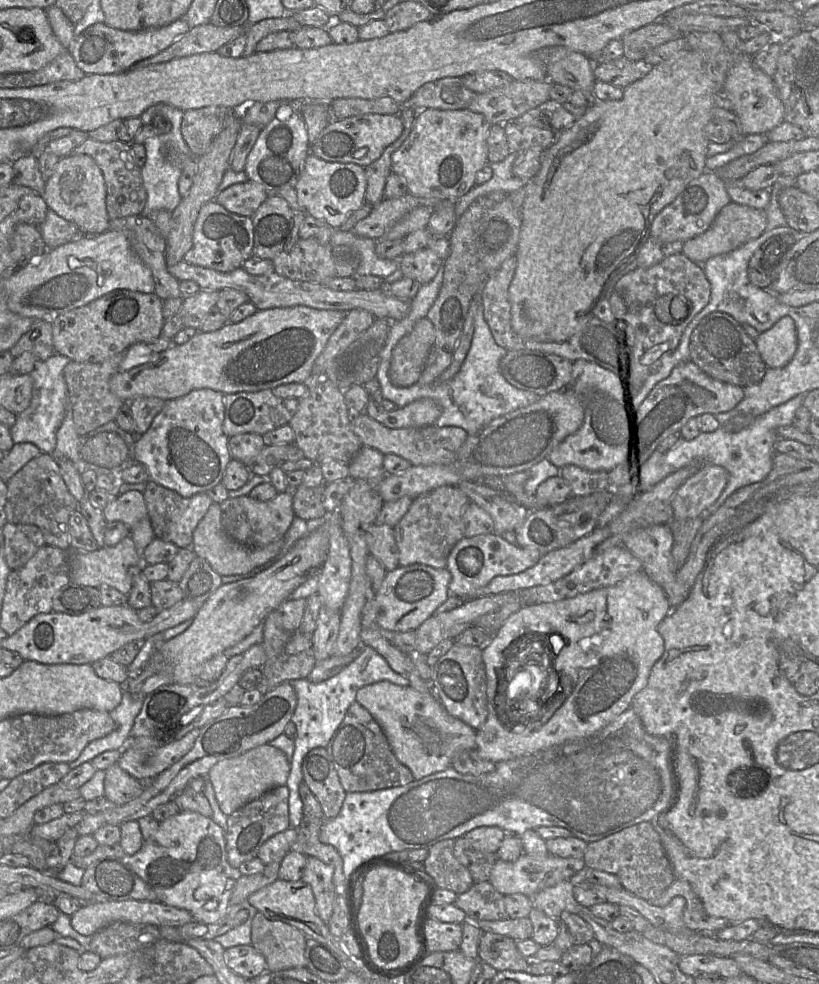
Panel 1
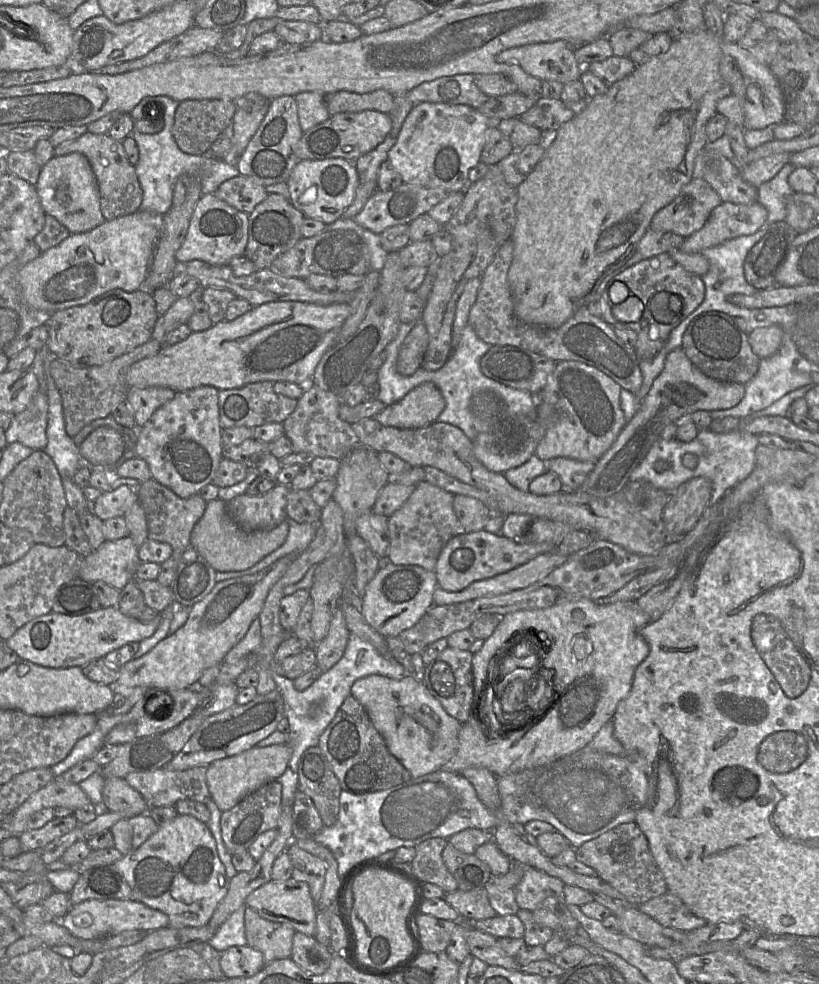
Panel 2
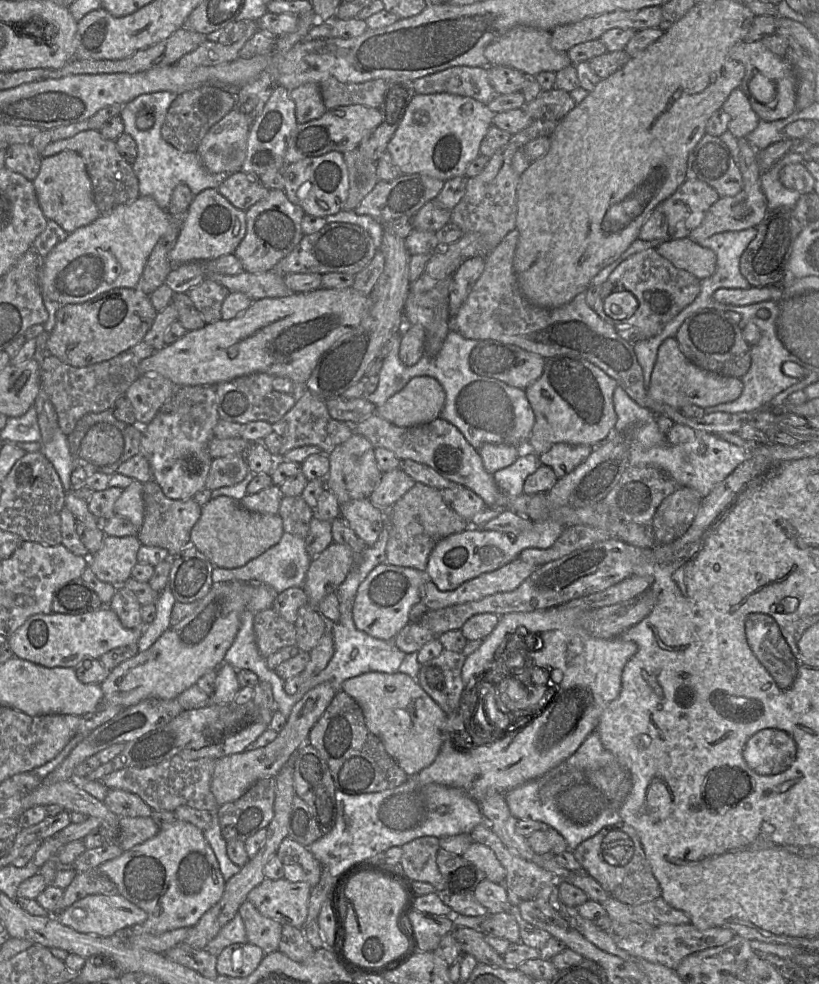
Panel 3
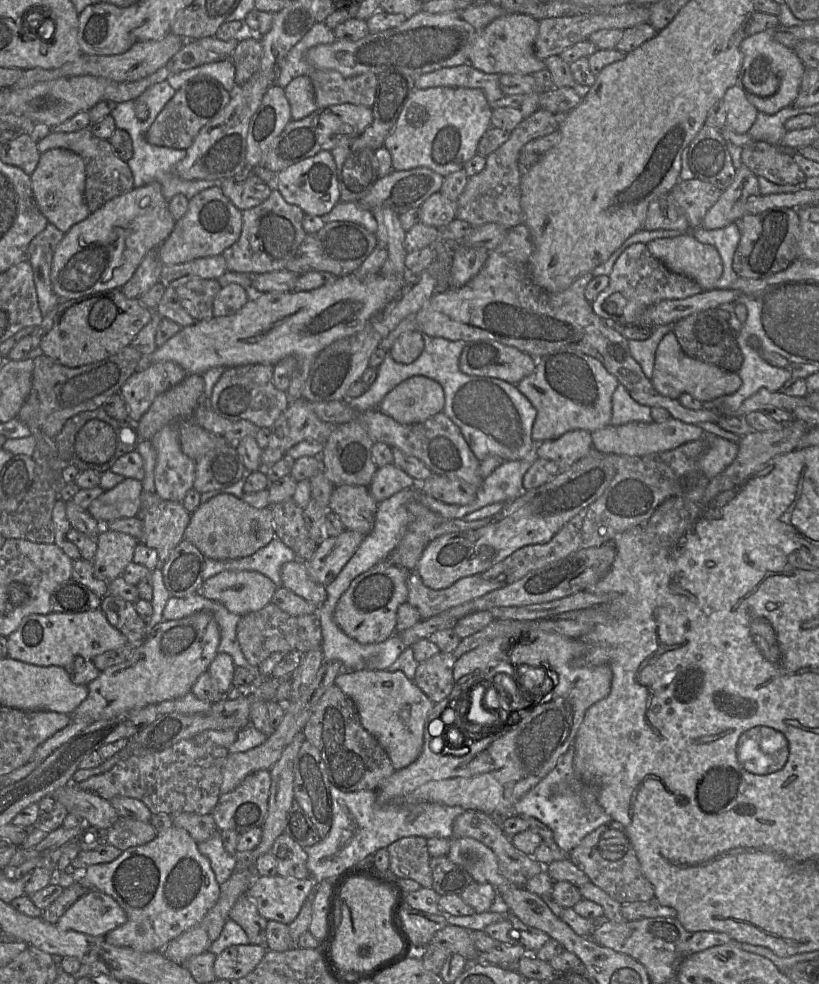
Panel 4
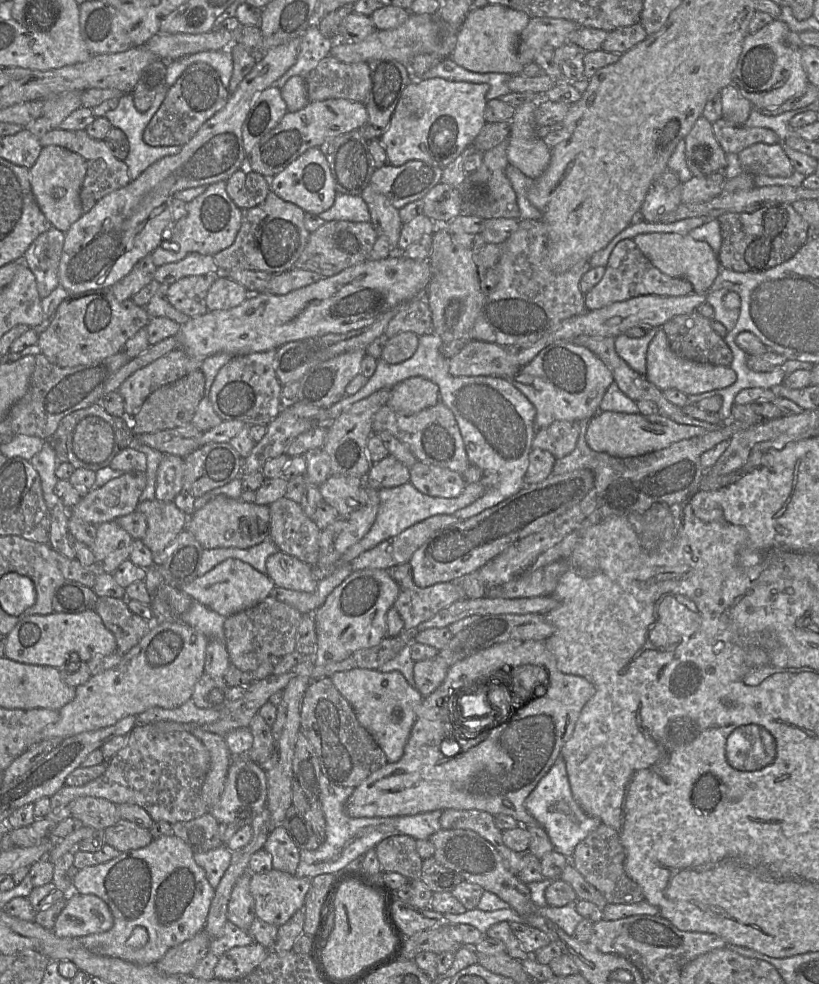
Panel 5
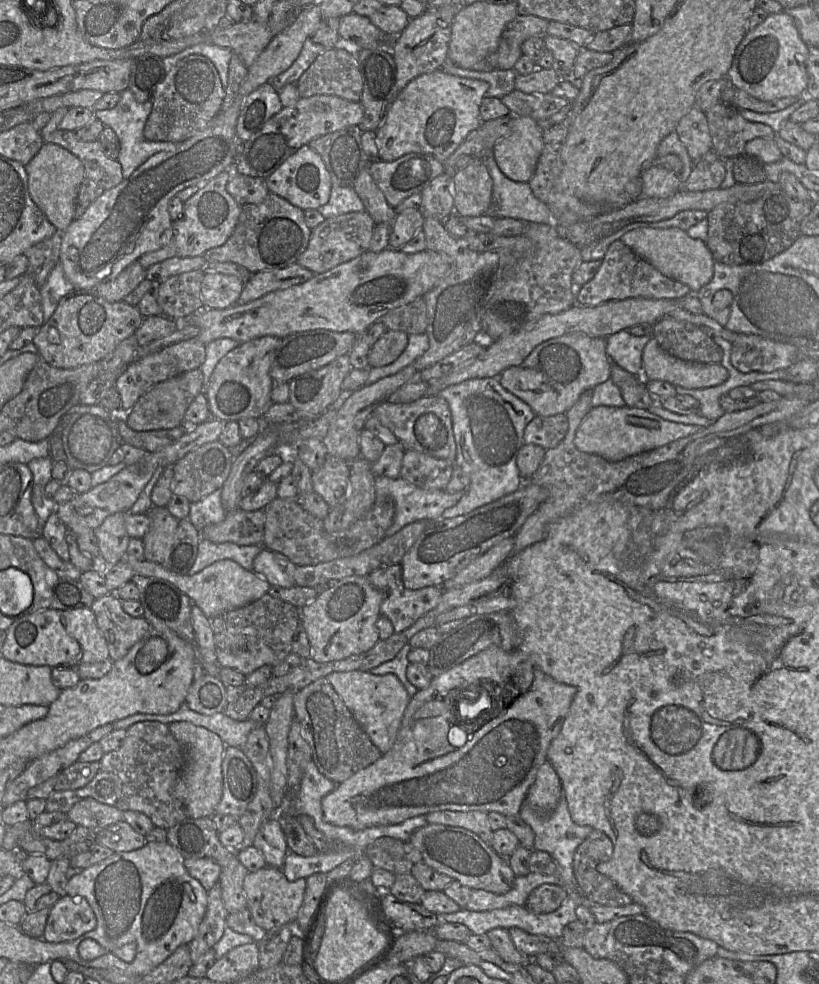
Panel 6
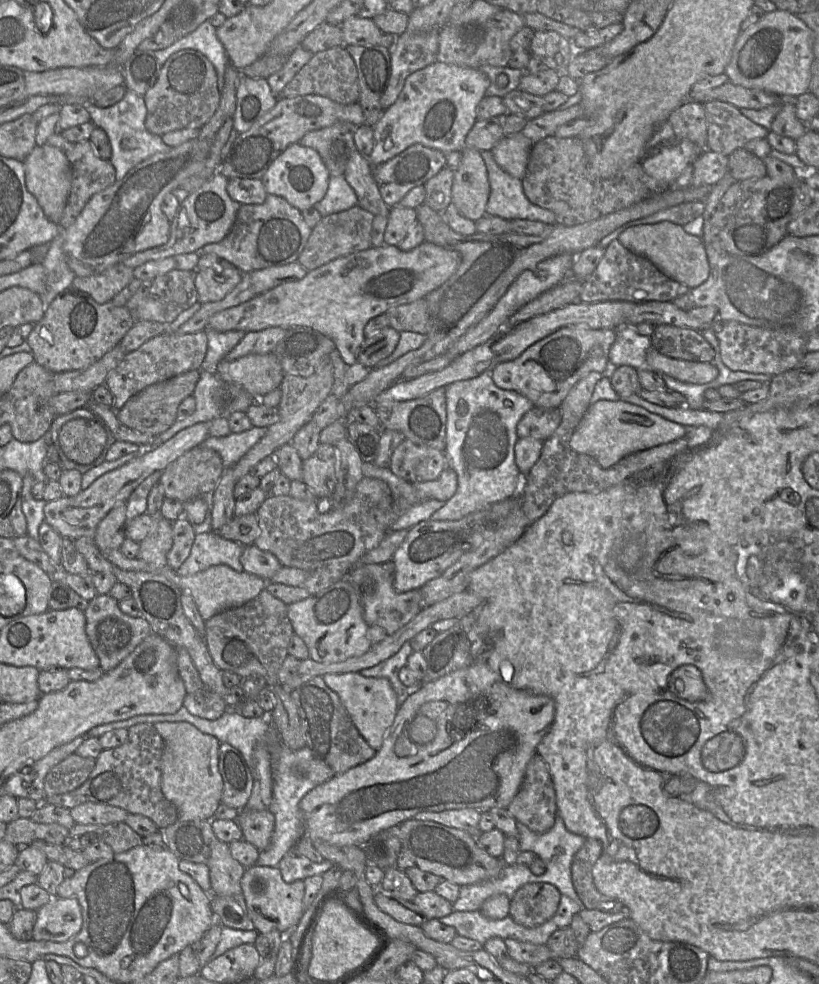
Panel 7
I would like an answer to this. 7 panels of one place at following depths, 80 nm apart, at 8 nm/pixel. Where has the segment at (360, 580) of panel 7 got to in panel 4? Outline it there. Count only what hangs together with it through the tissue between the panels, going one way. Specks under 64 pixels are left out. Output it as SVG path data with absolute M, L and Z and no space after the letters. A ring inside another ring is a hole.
M417 570L408 571L406 603L419 611L422 620L427 620L508 584L505 580L486 579L483 574L464 577L448 588L433 590L423 584Z

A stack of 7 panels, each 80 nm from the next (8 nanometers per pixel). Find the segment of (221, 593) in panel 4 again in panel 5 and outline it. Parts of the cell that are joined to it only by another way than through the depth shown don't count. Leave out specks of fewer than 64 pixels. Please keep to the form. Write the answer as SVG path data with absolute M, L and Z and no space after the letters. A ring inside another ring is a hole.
M226 559L216 565L203 576L196 577L181 590L197 601L220 615L228 617L232 614L255 606L270 596L274 582L264 573L238 559Z

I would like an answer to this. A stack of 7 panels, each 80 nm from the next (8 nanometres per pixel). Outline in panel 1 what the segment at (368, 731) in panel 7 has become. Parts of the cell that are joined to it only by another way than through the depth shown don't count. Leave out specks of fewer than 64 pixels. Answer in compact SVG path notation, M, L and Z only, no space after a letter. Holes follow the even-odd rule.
M383 680L360 688L356 701L381 726L392 752L411 770L415 780L447 769L459 752L476 747L476 730L449 715L431 693Z

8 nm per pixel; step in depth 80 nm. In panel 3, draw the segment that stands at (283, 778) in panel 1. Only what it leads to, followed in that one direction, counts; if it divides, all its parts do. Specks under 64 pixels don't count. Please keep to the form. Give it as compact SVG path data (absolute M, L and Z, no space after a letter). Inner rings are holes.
M321 683L307 691L287 717L284 728L275 740L264 747L245 750L222 757L216 761L211 780L211 791L218 806L239 799L254 783L267 777L275 777L295 755L300 745L307 741L309 732L330 705L336 690L329 683Z

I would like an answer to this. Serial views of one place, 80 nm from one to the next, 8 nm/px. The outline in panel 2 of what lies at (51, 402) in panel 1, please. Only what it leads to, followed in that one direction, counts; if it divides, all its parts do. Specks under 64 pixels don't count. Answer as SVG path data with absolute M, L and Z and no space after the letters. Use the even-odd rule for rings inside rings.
M38 391L29 406L13 416L5 430L8 443L19 442L34 450L43 450L47 445L48 397Z

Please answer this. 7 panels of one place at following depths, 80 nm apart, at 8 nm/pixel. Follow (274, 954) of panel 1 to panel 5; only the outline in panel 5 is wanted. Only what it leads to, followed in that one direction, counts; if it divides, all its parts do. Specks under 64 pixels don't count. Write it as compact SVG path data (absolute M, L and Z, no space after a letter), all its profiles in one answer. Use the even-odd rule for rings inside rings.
M249 870L244 873L236 882L233 887L231 897L228 904L227 918L230 922L234 923L243 931L248 931L251 924L256 918L254 900L250 893L250 877L251 873Z

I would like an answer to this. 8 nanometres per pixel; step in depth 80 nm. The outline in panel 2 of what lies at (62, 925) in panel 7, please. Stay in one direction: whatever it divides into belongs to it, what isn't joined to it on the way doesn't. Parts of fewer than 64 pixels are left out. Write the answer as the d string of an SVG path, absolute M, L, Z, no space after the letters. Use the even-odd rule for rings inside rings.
M89 899L71 906L61 918L62 925L80 939L96 939L115 935L123 931L146 930L154 931L169 924L167 914L153 909L139 901L108 899Z

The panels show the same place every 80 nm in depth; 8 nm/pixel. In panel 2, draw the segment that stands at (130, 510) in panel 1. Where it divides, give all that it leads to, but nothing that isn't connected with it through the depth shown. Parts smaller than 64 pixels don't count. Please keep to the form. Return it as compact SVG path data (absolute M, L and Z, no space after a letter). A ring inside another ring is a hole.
M121 485L116 489L102 492L92 504L92 511L101 520L124 516L126 511L138 501L136 489Z

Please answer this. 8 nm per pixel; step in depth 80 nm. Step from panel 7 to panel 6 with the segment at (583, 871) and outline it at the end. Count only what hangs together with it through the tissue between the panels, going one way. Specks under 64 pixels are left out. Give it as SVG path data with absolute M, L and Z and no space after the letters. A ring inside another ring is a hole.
M594 829L576 849L573 872L579 892L591 903L622 907L633 903L608 876L601 874L597 866L613 855L613 842L602 831Z

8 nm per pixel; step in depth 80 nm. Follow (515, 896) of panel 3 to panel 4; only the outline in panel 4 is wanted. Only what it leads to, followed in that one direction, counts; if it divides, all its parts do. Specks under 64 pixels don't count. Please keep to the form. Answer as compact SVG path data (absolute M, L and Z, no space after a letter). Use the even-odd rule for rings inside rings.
M465 810L453 822L453 837L474 838L493 850L498 858L498 865L501 874L513 885L526 888L528 881L535 875L546 871L545 865L535 860L532 856L519 851L511 842L496 820L481 811Z

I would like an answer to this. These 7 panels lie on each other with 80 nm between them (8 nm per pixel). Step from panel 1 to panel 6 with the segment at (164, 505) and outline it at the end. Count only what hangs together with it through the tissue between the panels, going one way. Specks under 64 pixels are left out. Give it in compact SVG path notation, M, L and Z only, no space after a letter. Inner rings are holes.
M152 506L146 514L150 520L150 527L142 539L145 560L163 565L174 543L179 520L166 507Z

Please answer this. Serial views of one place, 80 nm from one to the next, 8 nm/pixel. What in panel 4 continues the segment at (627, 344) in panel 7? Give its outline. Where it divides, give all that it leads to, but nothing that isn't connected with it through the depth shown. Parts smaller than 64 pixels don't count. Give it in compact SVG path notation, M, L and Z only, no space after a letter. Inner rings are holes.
M674 324L651 327L651 334L645 340L628 340L631 355L640 365L644 375L650 380L653 374L656 349L662 338L672 332Z

